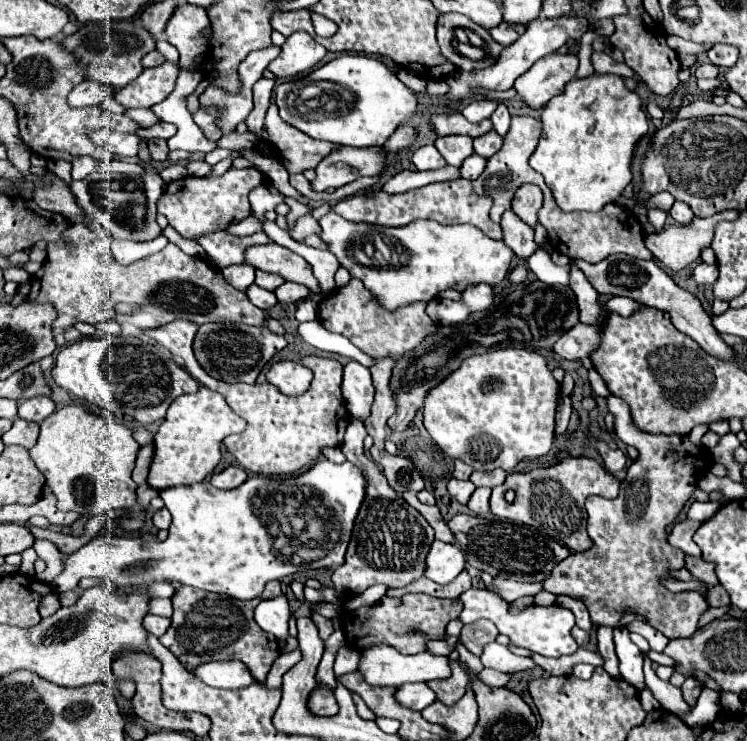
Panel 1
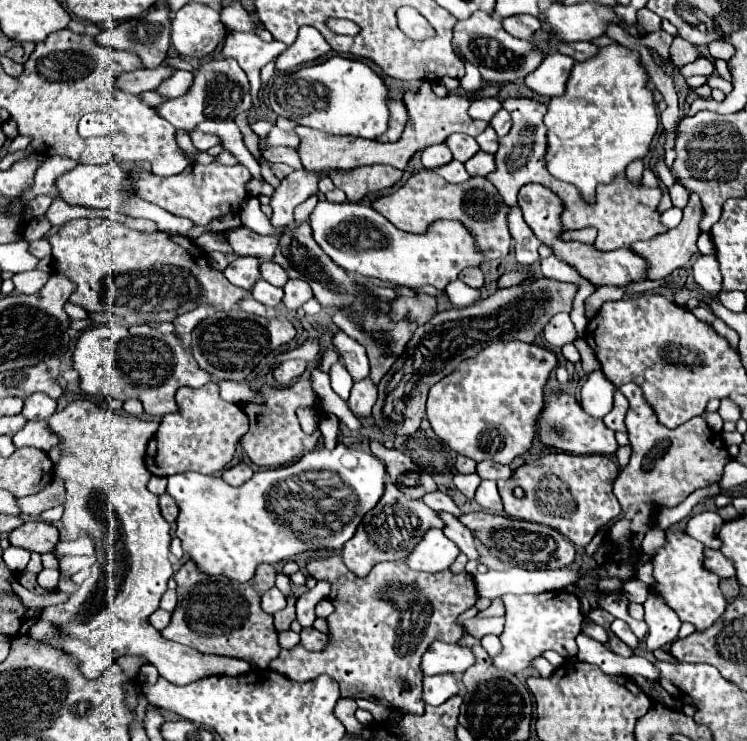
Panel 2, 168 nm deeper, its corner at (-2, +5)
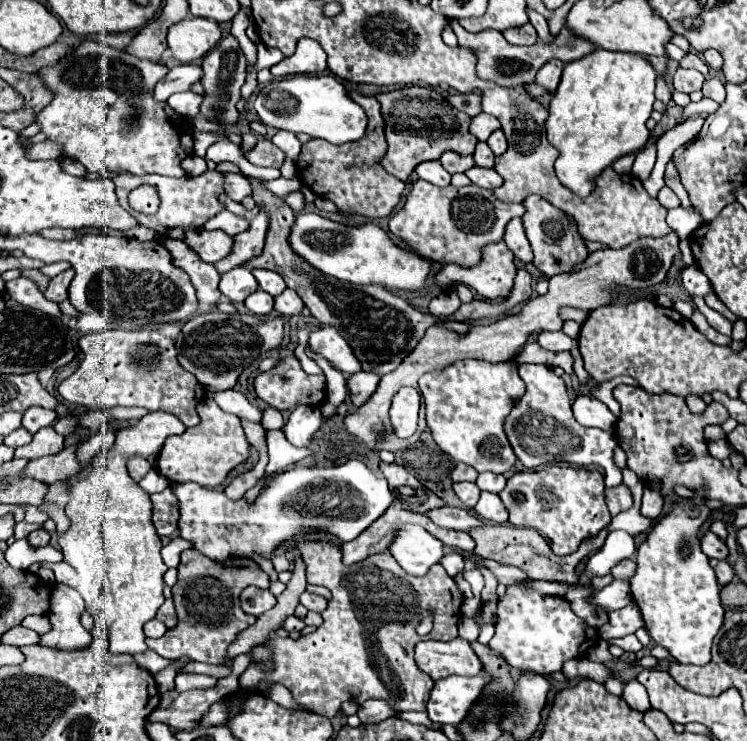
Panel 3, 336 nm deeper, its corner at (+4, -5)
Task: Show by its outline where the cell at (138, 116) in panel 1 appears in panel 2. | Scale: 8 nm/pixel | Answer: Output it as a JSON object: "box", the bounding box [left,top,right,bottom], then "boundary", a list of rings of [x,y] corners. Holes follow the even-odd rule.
{"box":[155,58,251,130],"boundary":[[[217,58],[199,66],[193,86],[187,90],[187,94],[165,100],[155,110],[161,118],[175,124],[175,128],[191,130],[195,128],[195,124],[203,120],[235,120],[237,114],[247,112],[249,108],[251,108],[251,96],[249,96],[249,80],[245,72],[239,68],[235,60]]]}

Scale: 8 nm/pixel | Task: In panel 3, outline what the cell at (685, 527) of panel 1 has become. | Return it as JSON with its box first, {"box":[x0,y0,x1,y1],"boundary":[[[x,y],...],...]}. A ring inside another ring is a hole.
{"box":[701,532,729,560],"boundary":[[[707,532],[701,540],[701,550],[709,556],[709,558],[715,558],[715,560],[725,560],[729,550],[727,550],[727,544],[721,542],[713,532]]]}

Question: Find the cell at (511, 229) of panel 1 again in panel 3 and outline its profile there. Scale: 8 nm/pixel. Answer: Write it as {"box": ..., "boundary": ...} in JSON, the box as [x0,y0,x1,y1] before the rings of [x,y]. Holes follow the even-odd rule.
{"box":[505,218,533,264],"boundary":[[[513,218],[509,224],[507,224],[507,230],[505,230],[505,244],[509,246],[509,250],[523,262],[523,264],[529,264],[533,260],[533,252],[531,252],[531,246],[529,246],[529,240],[525,236],[525,228],[523,228],[523,220],[521,218]]]}

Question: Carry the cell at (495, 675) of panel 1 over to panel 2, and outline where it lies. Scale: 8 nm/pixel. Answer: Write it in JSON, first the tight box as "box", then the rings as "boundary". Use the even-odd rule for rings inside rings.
{"box":[493,592,583,674],"boundary":[[[543,592],[543,594],[505,594],[503,598],[505,604],[505,630],[499,636],[503,644],[503,652],[493,658],[495,668],[507,670],[516,674],[527,668],[529,662],[545,650],[555,650],[563,658],[571,658],[577,654],[577,644],[575,638],[581,632],[581,622],[583,614],[579,610],[579,598],[569,594],[569,592]]]}

